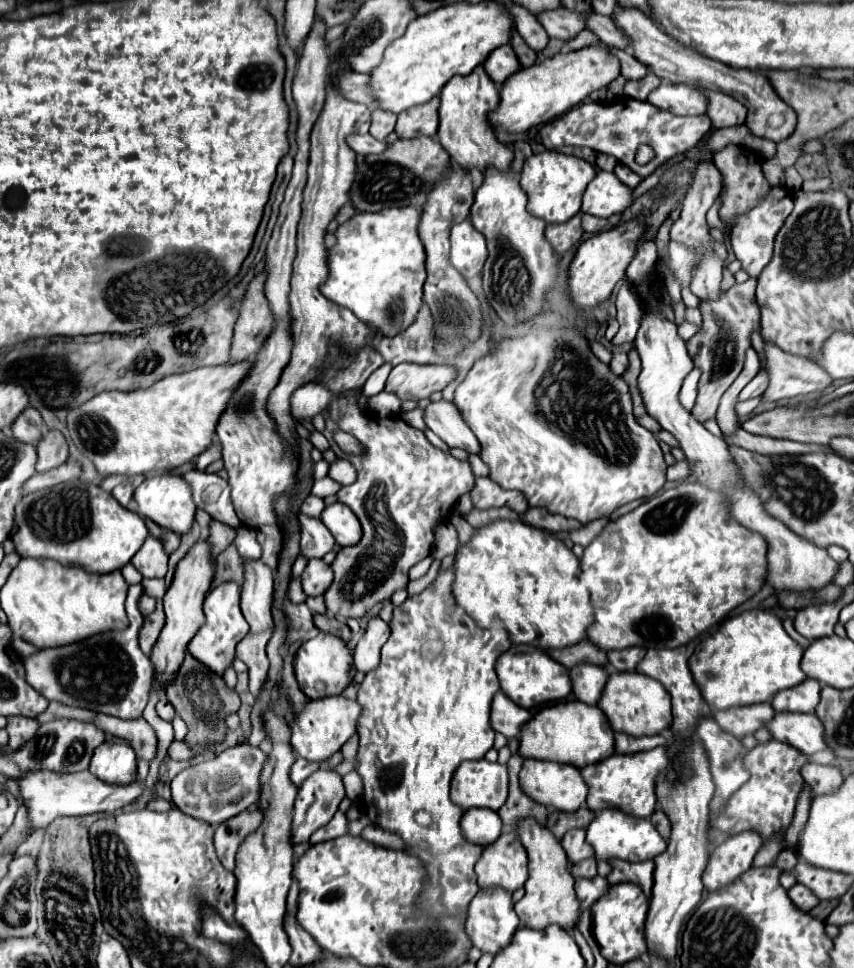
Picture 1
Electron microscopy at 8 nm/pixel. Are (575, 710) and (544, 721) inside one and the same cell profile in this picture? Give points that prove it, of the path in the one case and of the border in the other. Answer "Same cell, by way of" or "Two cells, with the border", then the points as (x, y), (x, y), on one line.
Same cell, by way of (557, 717)

